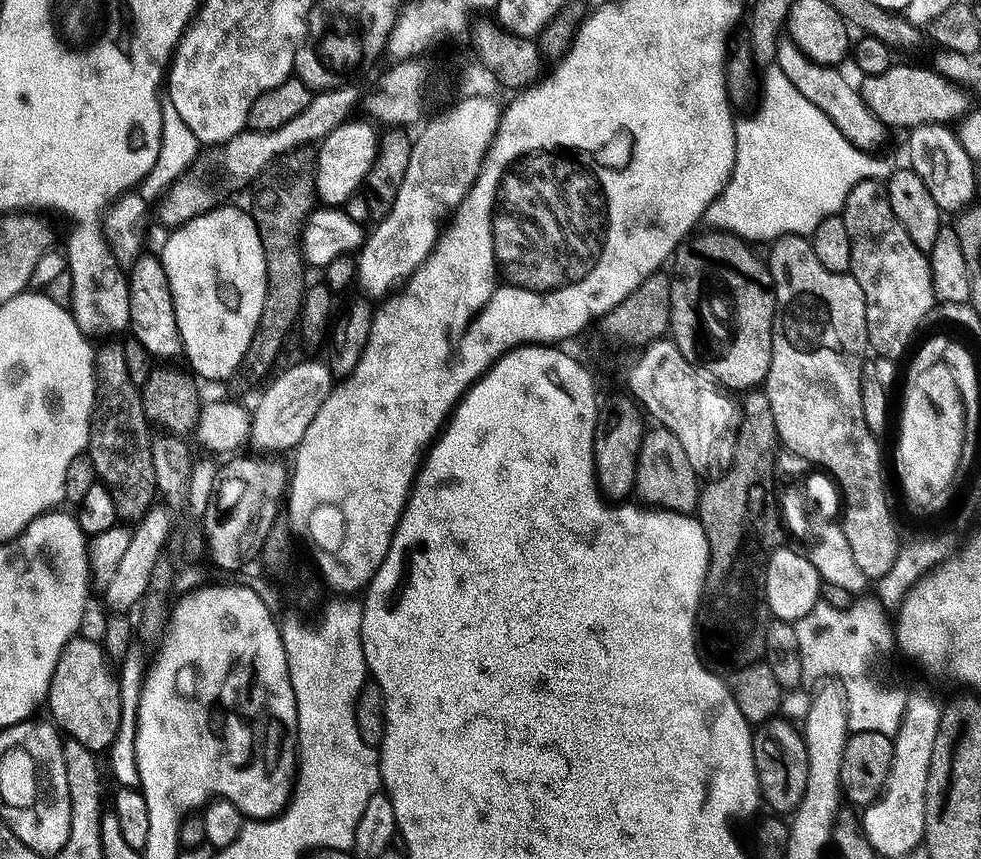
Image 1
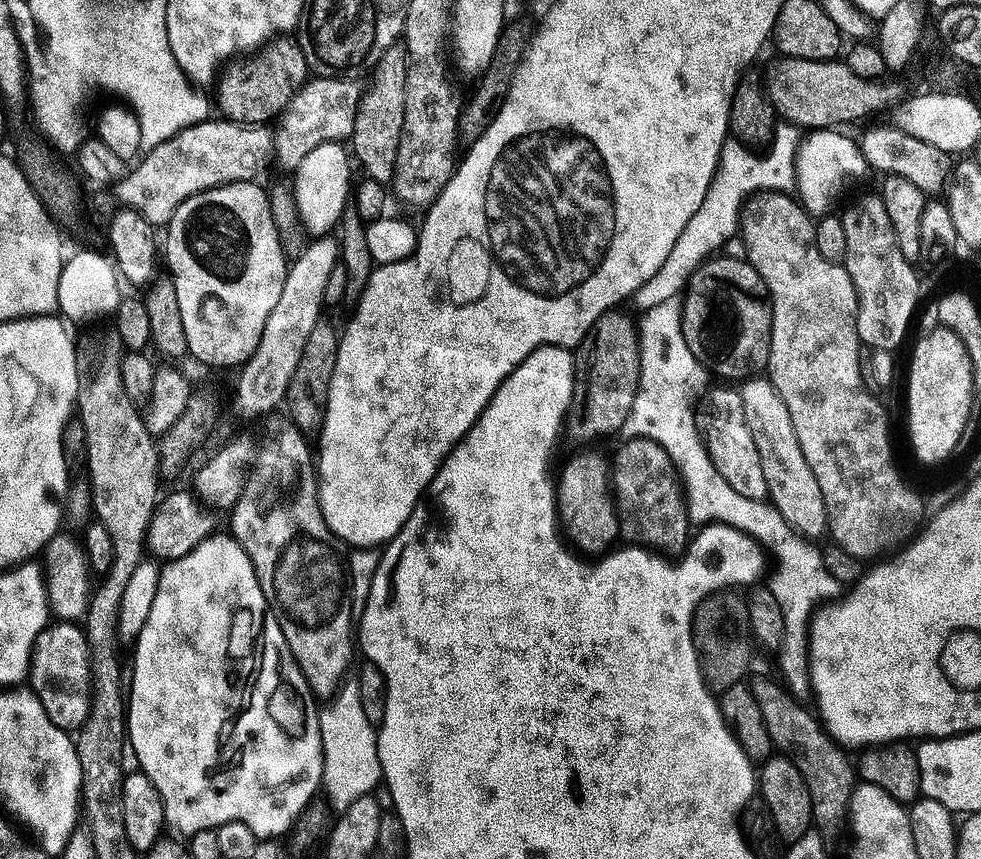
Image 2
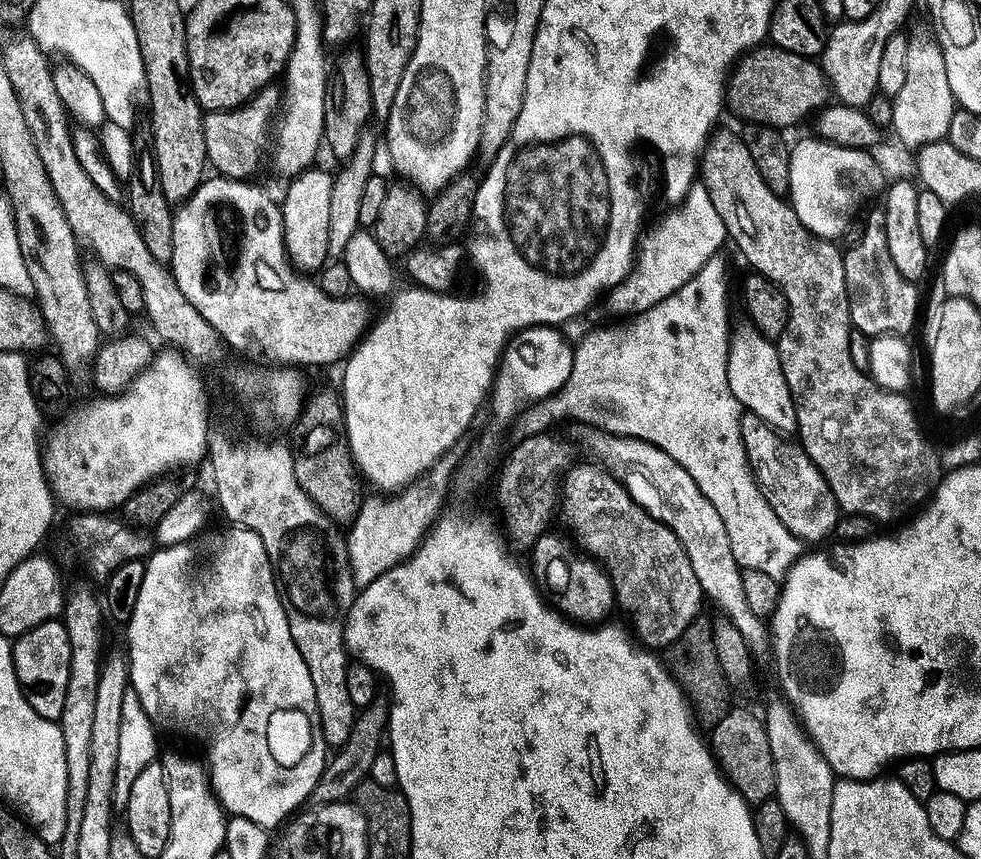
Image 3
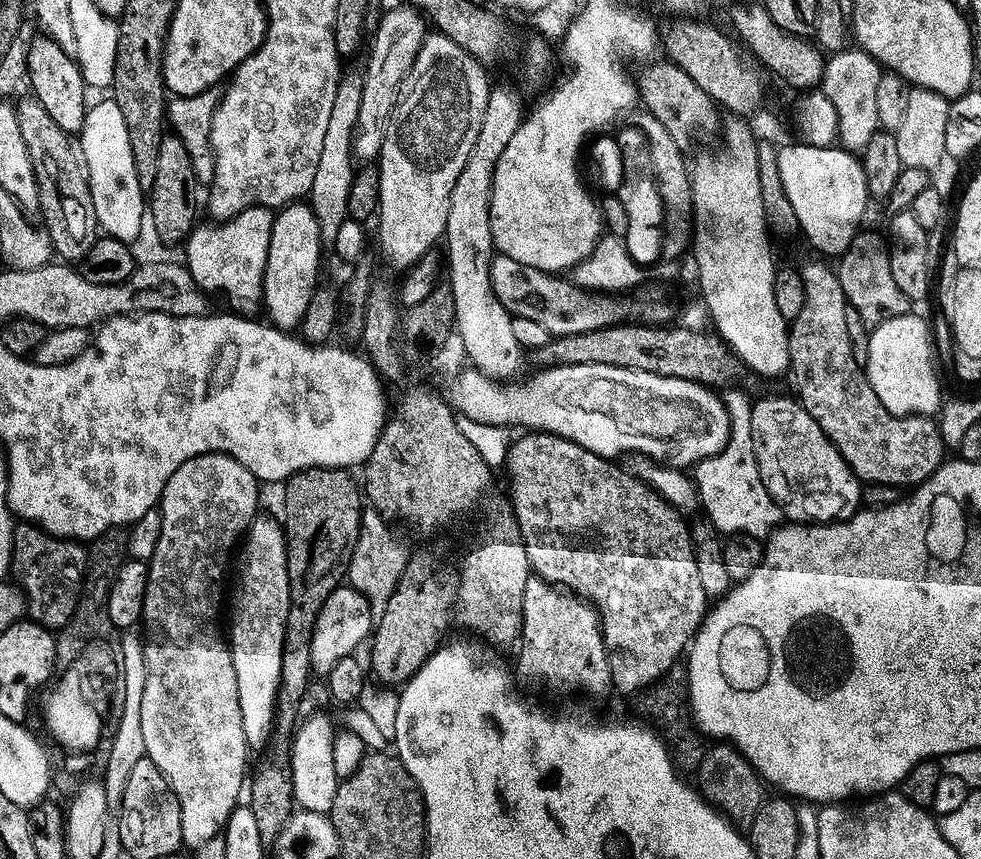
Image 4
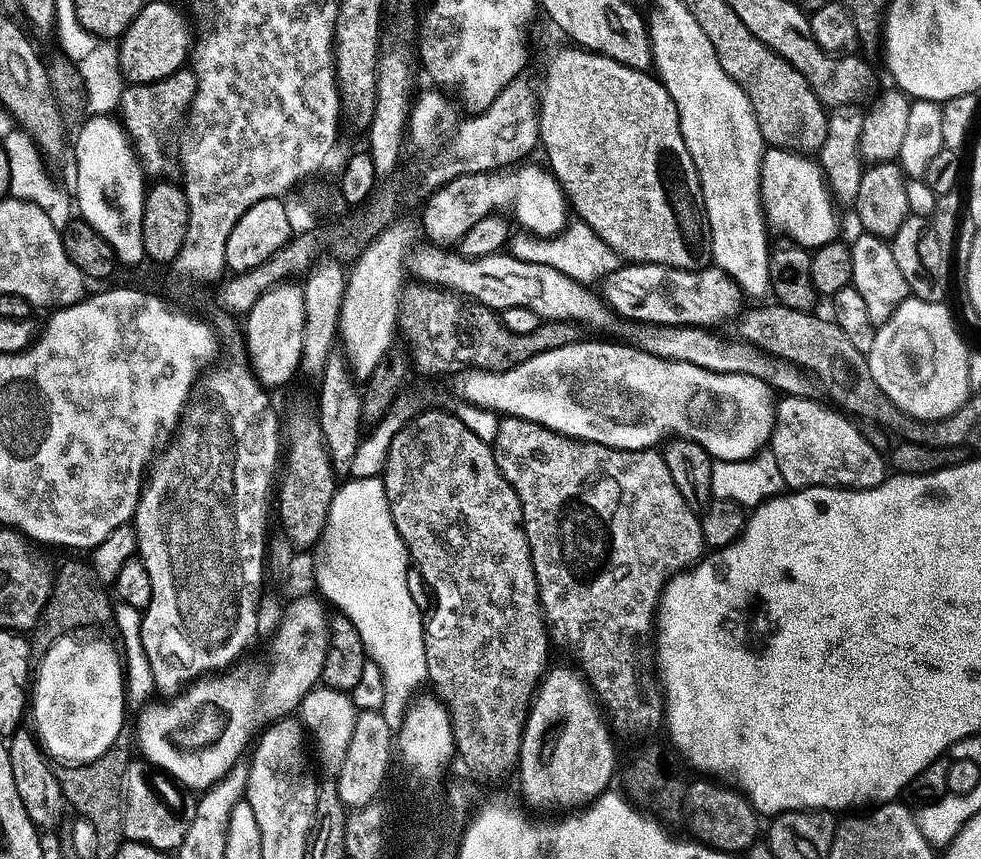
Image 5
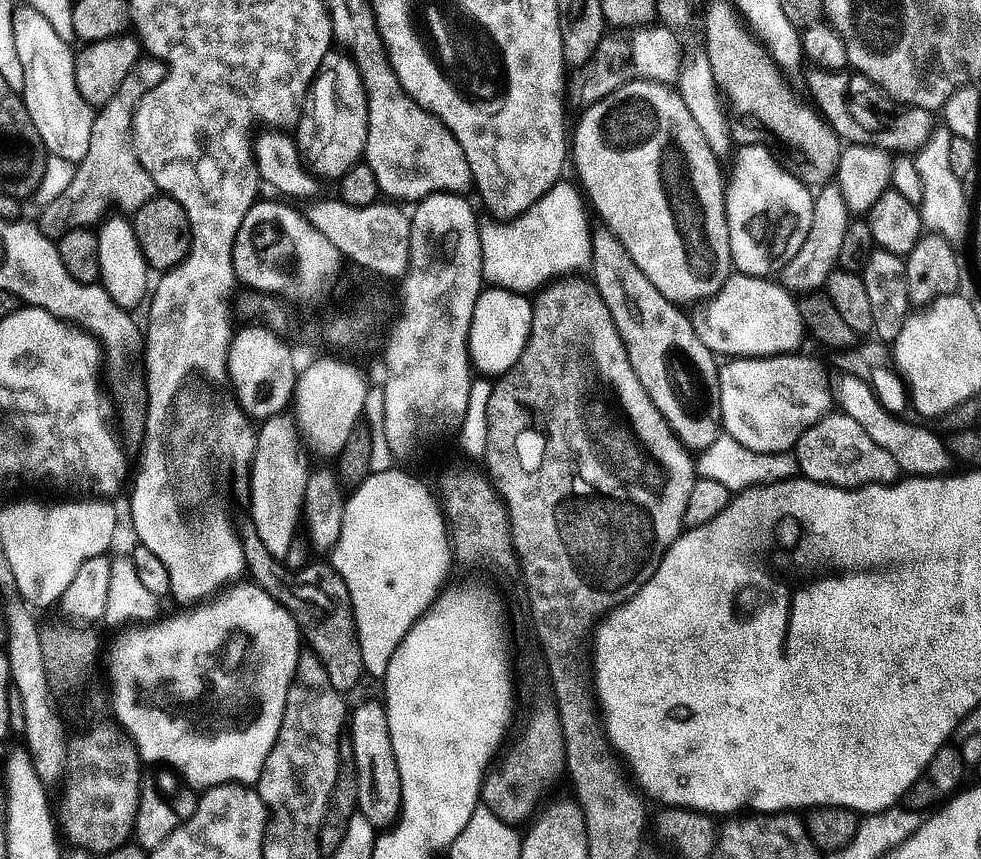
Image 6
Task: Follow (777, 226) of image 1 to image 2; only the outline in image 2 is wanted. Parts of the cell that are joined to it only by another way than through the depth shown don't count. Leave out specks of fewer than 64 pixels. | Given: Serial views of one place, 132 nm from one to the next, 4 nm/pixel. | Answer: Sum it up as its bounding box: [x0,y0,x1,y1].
[634,122,802,313]

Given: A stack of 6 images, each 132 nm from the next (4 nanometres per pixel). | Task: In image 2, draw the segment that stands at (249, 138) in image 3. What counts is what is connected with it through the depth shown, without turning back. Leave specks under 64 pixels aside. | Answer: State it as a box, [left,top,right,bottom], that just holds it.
[278,78,366,174]

